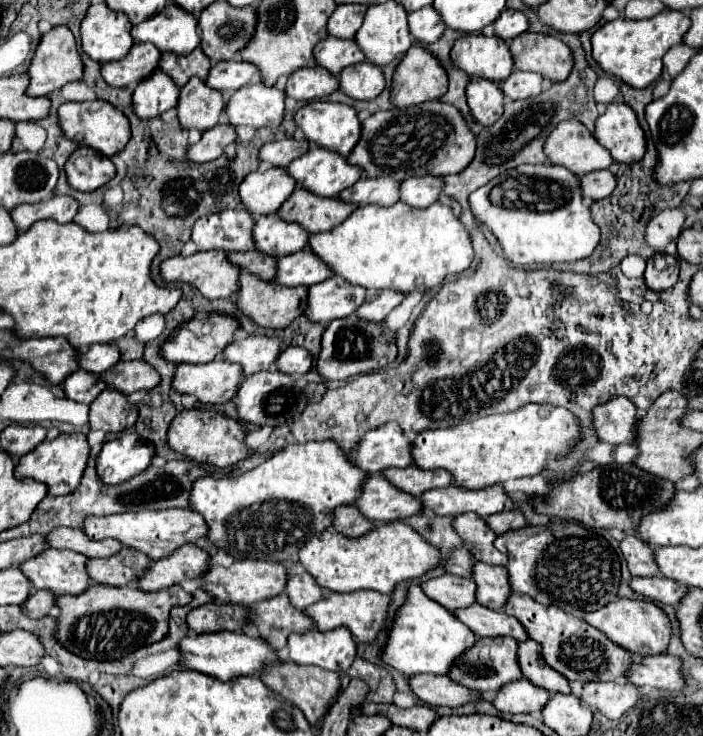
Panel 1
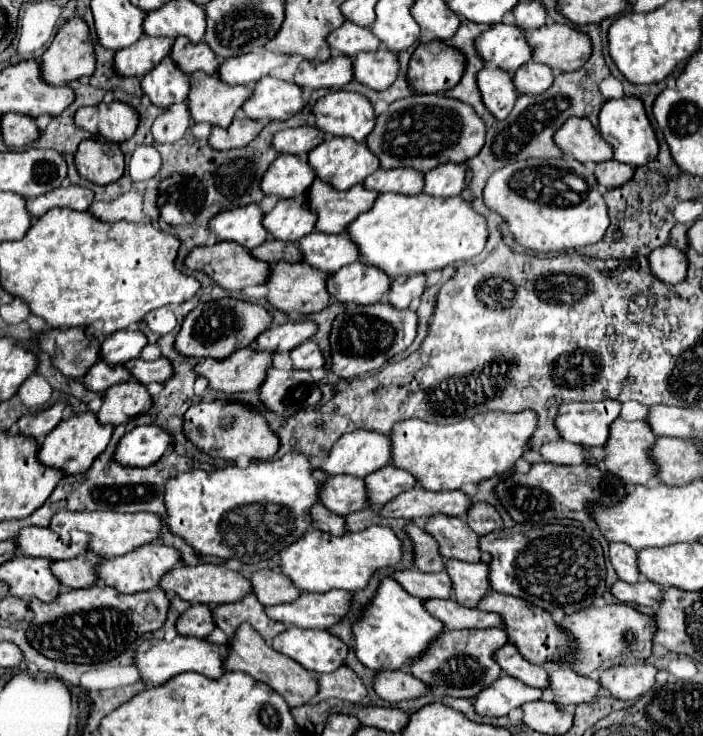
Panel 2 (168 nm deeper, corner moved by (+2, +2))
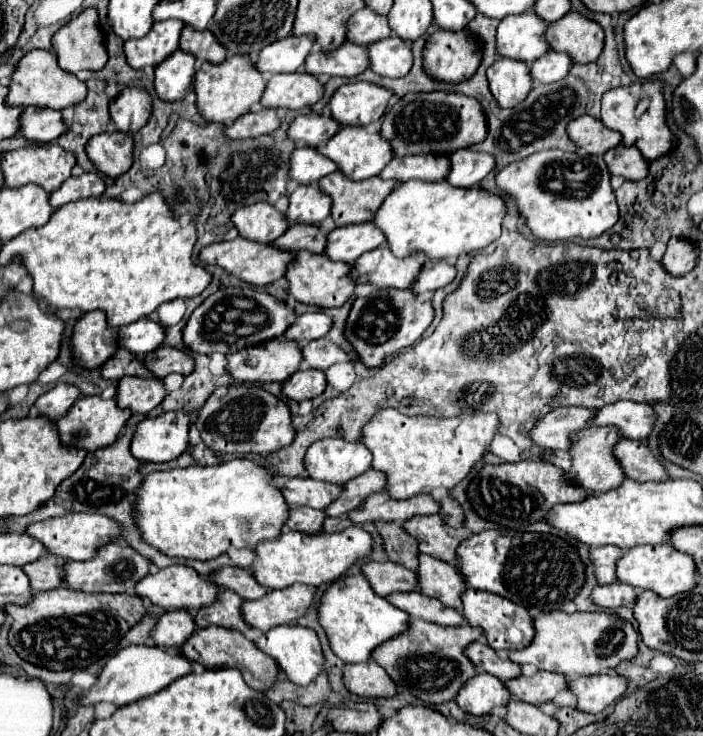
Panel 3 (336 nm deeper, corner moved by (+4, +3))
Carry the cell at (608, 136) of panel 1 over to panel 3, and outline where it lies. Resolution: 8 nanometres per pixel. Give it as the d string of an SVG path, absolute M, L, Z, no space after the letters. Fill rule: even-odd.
M644 81L644 83L634 83L630 87L616 87L606 91L602 97L602 123L608 129L614 129L622 135L622 143L626 147L638 147L644 159L654 161L662 155L666 155L672 149L672 133L666 125L666 105L662 97L662 83L660 81ZM642 99L648 99L648 109L642 115L636 115L638 103Z

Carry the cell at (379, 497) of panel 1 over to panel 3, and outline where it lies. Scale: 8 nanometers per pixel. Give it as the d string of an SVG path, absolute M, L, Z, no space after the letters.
M288 479L282 485L282 493L284 499L290 505L306 505L312 509L326 509L334 499L338 499L338 495L342 493L340 485L334 483L322 483L318 479Z

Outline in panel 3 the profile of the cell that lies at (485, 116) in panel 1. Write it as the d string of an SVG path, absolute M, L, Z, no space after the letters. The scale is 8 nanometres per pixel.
M498 59L488 71L488 83L494 99L502 109L512 109L526 99L532 87L528 65L514 59Z

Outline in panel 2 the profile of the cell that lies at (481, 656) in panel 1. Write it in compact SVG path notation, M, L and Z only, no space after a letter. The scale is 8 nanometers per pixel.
M464 628L464 630L444 630L426 652L408 664L408 672L424 680L430 688L438 688L440 694L452 698L474 698L482 688L492 684L500 676L500 668L492 660L494 648L504 646L508 640L502 628Z

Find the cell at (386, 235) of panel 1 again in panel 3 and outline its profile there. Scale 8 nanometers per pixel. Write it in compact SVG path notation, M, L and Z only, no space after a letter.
M406 181L384 199L374 225L386 235L386 247L400 259L416 253L422 253L426 259L452 259L496 241L504 213L502 197L484 193L478 187L458 189L444 181Z

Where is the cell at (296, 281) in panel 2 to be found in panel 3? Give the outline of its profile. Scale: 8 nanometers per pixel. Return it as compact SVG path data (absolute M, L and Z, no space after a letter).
M300 251L294 255L294 261L286 269L286 281L288 281L288 295L292 295L296 301L316 307L340 307L344 301L348 301L354 293L354 281L348 277L350 265L348 263L334 263L326 255L314 255L308 251Z

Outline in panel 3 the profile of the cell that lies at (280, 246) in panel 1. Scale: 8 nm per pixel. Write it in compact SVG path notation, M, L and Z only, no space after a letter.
M300 185L290 195L290 205L284 213L288 225L316 225L330 215L330 197L324 195L318 187Z

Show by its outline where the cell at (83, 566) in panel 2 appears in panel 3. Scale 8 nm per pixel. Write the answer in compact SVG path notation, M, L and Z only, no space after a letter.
M56 555L40 557L34 563L24 565L22 569L30 577L34 591L48 591L62 585L62 567L66 565L66 559L58 559Z

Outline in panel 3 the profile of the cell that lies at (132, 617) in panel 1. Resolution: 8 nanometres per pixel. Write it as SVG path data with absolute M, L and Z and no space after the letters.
M66 587L40 591L30 605L6 605L4 611L12 617L8 639L16 653L34 665L52 671L86 669L96 661L110 657L124 635L146 615L144 599L140 595L82 595L80 591L70 591Z

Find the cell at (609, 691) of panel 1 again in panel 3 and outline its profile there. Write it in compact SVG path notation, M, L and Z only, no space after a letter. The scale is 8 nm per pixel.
M538 671L532 677L516 677L512 681L506 681L508 691L514 695L514 699L532 703L532 705L542 705L552 701L560 691L568 689L568 679L566 675L556 675L548 671Z

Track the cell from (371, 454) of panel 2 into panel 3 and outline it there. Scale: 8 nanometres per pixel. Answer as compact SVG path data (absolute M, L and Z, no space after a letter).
M328 437L310 445L304 463L312 479L346 485L348 479L370 469L372 455L362 441Z

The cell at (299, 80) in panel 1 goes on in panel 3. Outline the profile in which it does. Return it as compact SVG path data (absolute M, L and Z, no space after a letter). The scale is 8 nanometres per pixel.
M342 43L340 49L332 53L322 53L314 51L306 57L304 71L320 77L356 77L368 67L368 51L366 47L354 45L354 43Z

